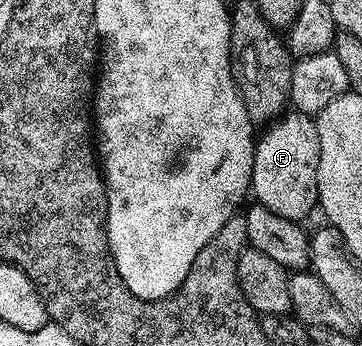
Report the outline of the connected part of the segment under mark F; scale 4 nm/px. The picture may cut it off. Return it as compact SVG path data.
M297 111L287 112L278 121L271 124L261 134L254 150L254 180L252 193L257 204L268 207L268 211L276 211L276 215L284 215L284 219L305 222L310 212L315 212L318 205L318 164L320 163L320 135L314 126L315 118Z

